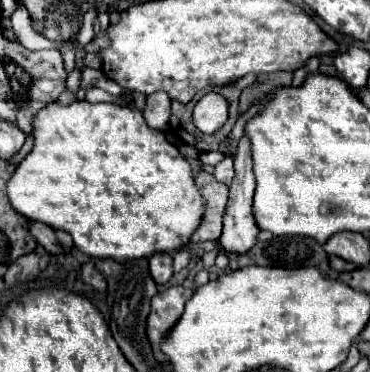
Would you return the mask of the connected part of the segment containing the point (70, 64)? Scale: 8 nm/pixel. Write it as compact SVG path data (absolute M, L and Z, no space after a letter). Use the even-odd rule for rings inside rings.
M71 38L63 48L61 48L61 56L63 56L63 66L67 72L71 72L75 68L75 48L73 48L75 38Z

